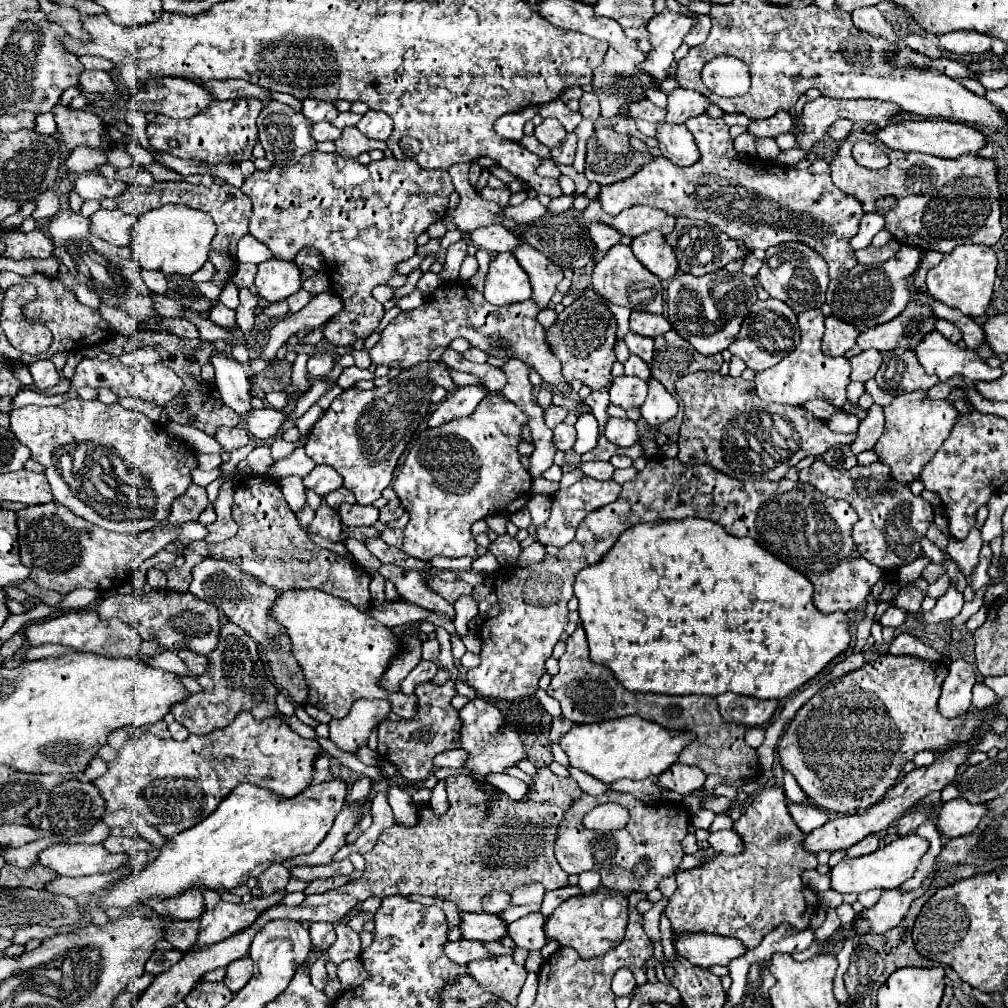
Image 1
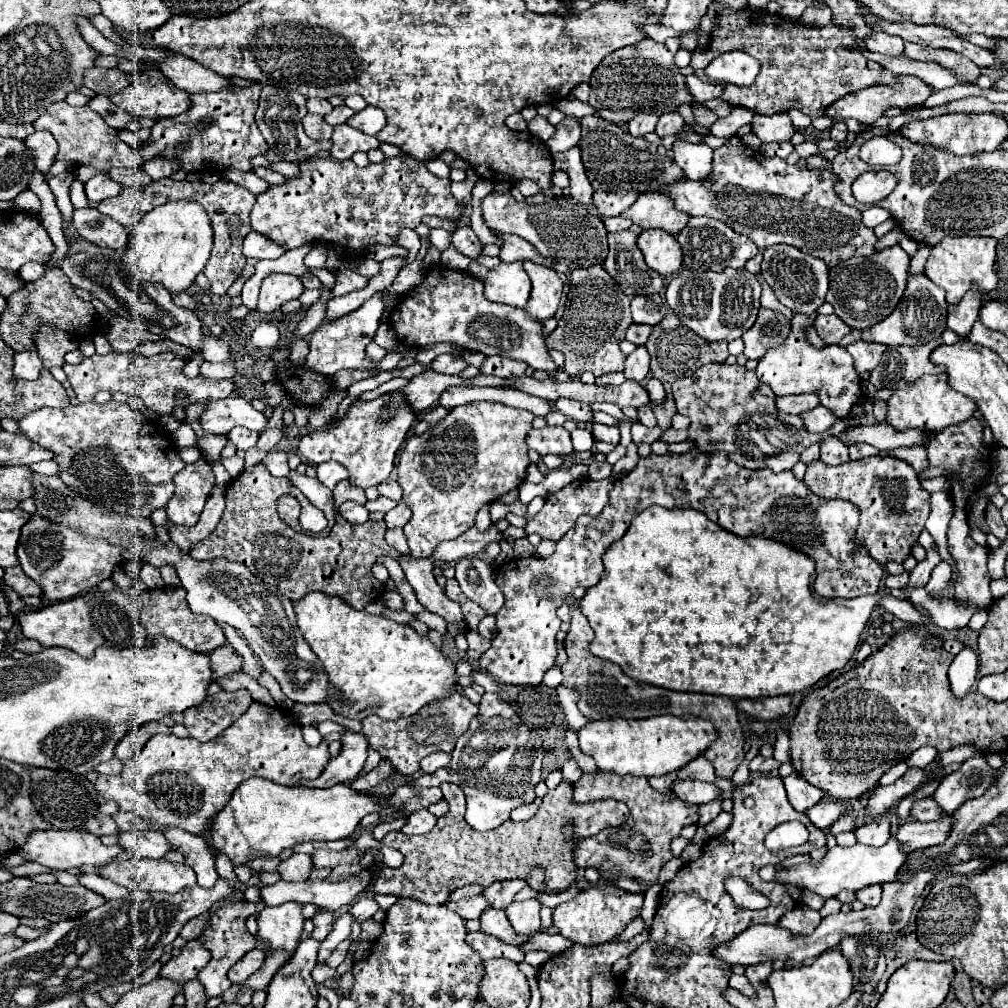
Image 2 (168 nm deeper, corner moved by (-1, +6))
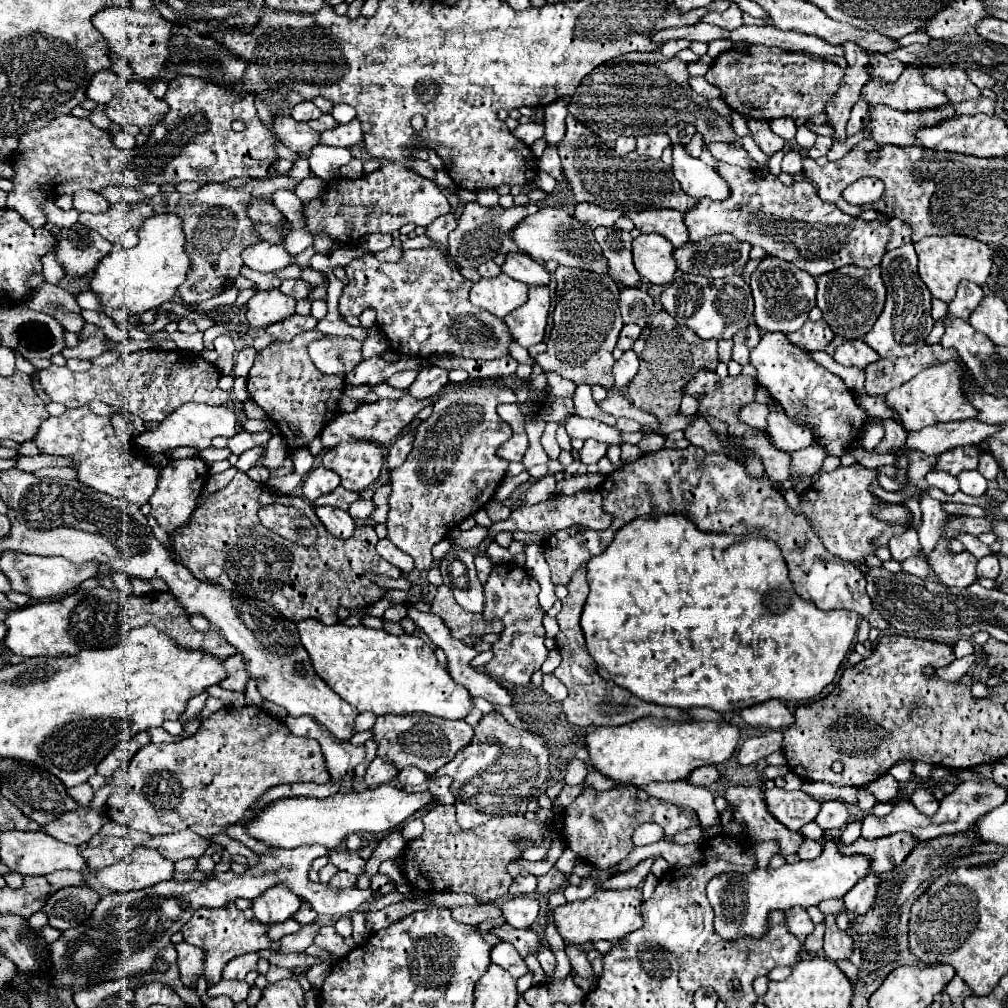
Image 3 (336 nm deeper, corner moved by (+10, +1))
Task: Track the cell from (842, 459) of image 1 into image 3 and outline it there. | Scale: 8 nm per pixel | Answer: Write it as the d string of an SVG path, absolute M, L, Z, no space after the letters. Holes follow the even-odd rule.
M810 445L802 451L794 451L790 455L790 475L810 477L810 475L818 473L820 467L822 467L824 457L826 457L826 453L818 445Z

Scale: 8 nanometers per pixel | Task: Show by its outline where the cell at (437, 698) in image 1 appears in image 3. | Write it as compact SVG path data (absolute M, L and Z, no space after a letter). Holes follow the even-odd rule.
M426 713L380 715L372 729L374 739L378 741L378 757L392 761L398 769L414 765L426 775L434 775L434 771L450 763L450 759L454 759L462 747L468 747L470 739L474 737L474 731L466 721L448 721Z

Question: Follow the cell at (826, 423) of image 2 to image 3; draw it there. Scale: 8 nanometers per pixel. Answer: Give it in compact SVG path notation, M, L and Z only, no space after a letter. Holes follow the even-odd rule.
M770 411L766 421L768 421L766 435L770 437L770 443L780 451L792 453L792 451L810 447L814 443L812 433L806 427L786 419L782 411Z

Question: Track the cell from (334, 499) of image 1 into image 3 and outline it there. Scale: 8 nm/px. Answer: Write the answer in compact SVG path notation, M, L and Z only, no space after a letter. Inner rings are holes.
M338 487L336 491L332 491L332 493L322 495L320 499L316 499L314 505L316 505L316 507L318 507L318 505L332 505L332 507L338 507L338 509L342 509L342 511L348 511L348 507L350 507L358 497L360 497L358 493L348 491L348 489L344 489L344 487Z

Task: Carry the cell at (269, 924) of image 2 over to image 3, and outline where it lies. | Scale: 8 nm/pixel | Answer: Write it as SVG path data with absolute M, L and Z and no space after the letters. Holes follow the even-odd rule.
M270 887L258 899L252 901L252 911L262 923L282 923L290 919L300 907L298 895L286 891L286 887Z

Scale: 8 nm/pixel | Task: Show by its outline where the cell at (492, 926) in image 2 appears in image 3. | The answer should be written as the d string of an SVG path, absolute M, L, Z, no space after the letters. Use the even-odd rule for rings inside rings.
M502 925L502 927L492 929L492 933L498 935L502 941L512 943L522 957L528 957L530 953L538 953L538 949L542 947L540 935L532 929L516 929L510 925Z

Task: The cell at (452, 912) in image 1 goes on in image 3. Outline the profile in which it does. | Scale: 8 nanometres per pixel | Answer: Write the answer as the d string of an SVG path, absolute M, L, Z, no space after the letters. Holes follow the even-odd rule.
M482 903L482 905L474 905L474 907L456 907L452 909L452 917L458 923L468 923L468 925L478 925L486 919L494 919L500 917L502 911L500 907L496 907L494 903Z

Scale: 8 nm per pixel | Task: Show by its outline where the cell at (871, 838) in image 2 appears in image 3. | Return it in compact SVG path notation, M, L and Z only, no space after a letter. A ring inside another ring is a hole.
M970 779L970 781L960 783L952 793L948 793L940 801L940 809L932 817L922 815L908 799L896 801L894 809L886 817L876 817L876 815L864 817L862 819L862 837L878 839L878 837L886 837L886 835L904 831L904 833L910 833L918 843L924 843L924 841L932 841L942 835L956 835L956 833L968 831L968 827L972 827L978 817L986 815L988 811L1002 805L1004 801L1006 801L1006 789L996 785L992 779L988 779L988 781L986 779Z

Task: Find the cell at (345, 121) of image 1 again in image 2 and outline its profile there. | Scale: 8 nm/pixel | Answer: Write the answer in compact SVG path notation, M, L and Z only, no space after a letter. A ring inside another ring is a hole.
M337 106L331 114L325 116L325 122L329 122L331 126L337 126L337 124L347 122L353 114L355 114L355 110L351 110L351 108L347 108L347 106Z

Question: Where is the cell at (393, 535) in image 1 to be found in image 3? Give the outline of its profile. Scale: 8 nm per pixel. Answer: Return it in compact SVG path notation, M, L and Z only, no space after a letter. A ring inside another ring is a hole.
M380 539L378 545L376 545L376 551L380 553L382 559L396 565L402 573L412 573L414 571L414 559L410 559L410 555L406 555L404 551L400 551L390 539Z

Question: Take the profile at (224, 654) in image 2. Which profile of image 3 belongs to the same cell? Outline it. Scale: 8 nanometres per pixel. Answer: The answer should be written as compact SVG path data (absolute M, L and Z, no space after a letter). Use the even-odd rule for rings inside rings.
M238 653L232 655L228 661L224 661L224 667L228 671L228 679L224 679L220 687L230 691L244 691L248 675L246 675L246 663L242 663L242 655Z

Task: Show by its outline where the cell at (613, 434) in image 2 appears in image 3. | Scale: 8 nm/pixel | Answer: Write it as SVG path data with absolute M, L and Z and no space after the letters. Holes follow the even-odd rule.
M586 439L584 447L578 451L578 455L584 465L590 465L590 463L598 463L606 455L606 449L608 449L606 443L596 443L594 439Z

